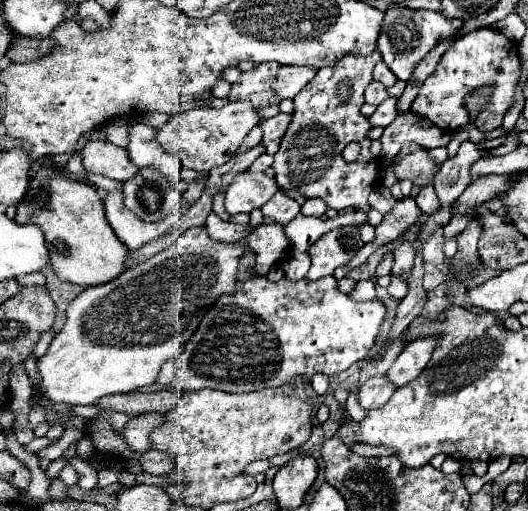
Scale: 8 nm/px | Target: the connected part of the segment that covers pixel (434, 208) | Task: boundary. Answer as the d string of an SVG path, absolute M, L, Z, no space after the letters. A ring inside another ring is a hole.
M427 185L427 187L423 187L423 189L419 191L419 195L417 195L417 205L419 205L421 211L427 213L427 215L433 215L433 213L437 213L437 211L441 209L441 203L439 203L439 199L437 199L437 195L435 195L435 189L433 189L431 185Z

